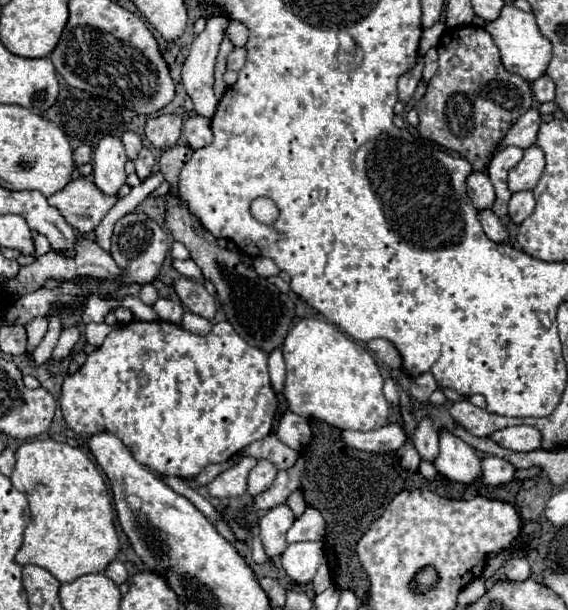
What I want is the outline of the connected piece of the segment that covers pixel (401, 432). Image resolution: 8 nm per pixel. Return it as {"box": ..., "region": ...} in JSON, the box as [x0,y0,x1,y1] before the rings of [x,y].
{"box":[343,423,405,453],"region":[[[387,423],[373,431],[343,431],[343,443],[353,449],[369,451],[369,453],[385,453],[397,451],[405,445],[405,429],[397,423]]]}

